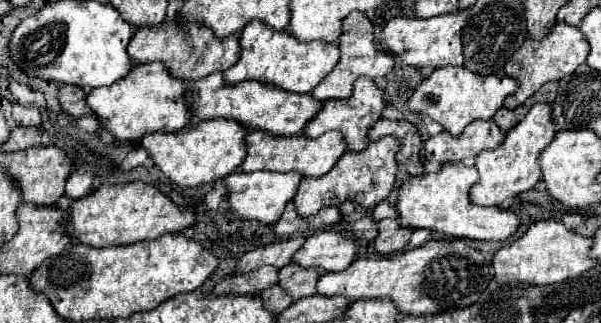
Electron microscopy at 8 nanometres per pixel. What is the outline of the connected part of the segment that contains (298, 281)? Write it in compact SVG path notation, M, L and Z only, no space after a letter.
M288 264L280 268L278 274L280 274L278 286L286 290L292 300L300 300L300 298L316 294L316 280L320 276L318 270L314 268L306 270L306 268L300 268L298 264Z

